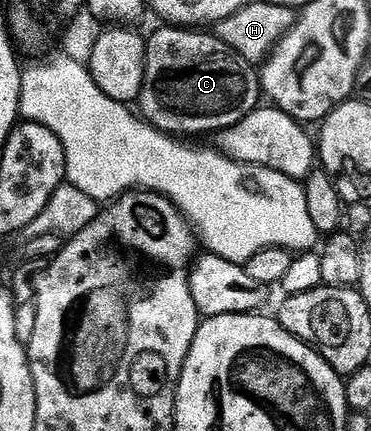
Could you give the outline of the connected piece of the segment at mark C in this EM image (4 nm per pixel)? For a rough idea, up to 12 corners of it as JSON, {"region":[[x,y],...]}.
{"region":[[216,33],[148,35],[139,99],[170,136],[257,109],[254,63]]}

